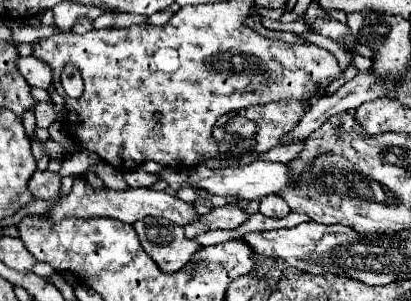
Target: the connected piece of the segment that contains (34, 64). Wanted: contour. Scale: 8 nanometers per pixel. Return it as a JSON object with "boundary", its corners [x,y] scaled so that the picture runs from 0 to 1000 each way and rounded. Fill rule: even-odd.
{"boundary":[[[85,183],[46,196],[46,243],[56,243],[75,289],[119,296],[129,282],[129,229]]]}

